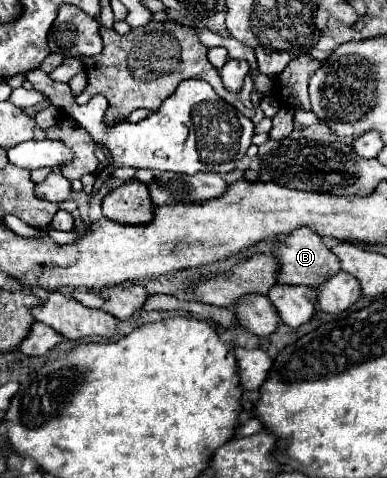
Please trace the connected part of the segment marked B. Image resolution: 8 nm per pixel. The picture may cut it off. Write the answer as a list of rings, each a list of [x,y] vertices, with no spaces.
[[[299,227],[289,235],[283,235],[273,241],[271,255],[277,259],[277,281],[283,285],[307,285],[319,287],[323,281],[341,271],[339,259],[331,253],[331,249],[321,241],[319,235],[311,233],[307,227]]]

